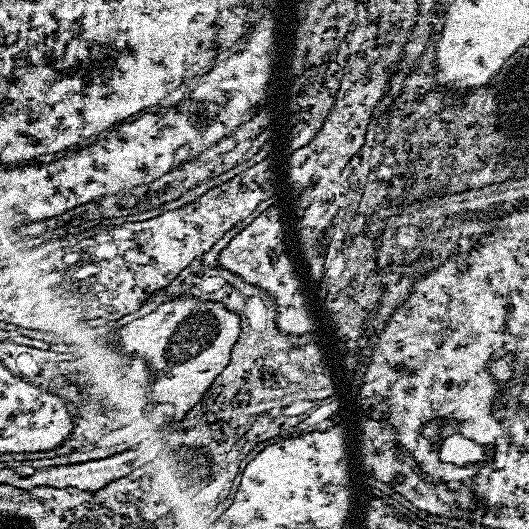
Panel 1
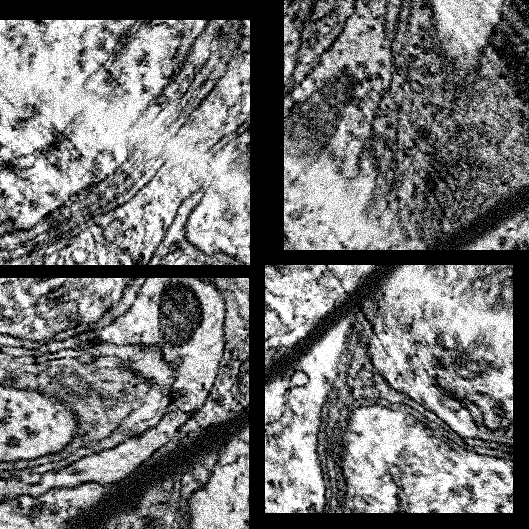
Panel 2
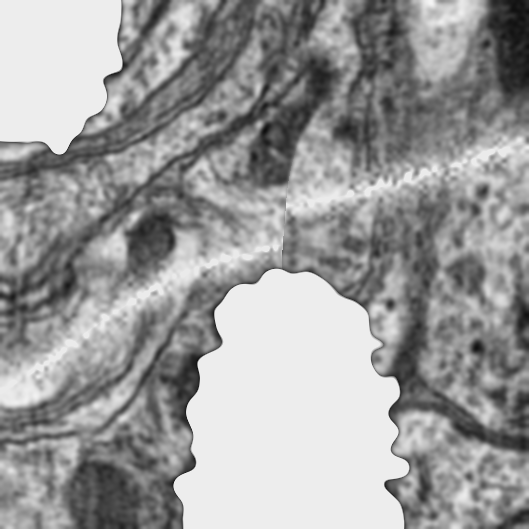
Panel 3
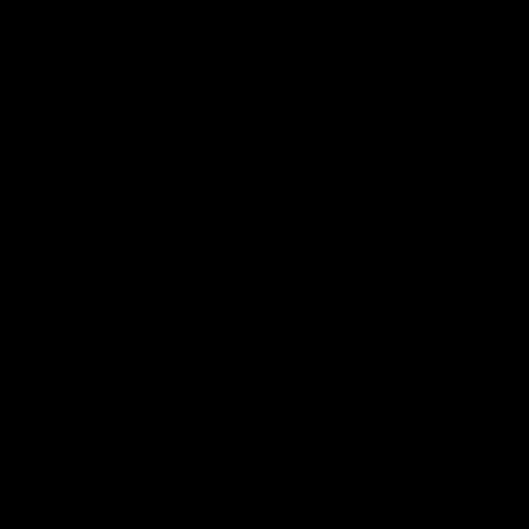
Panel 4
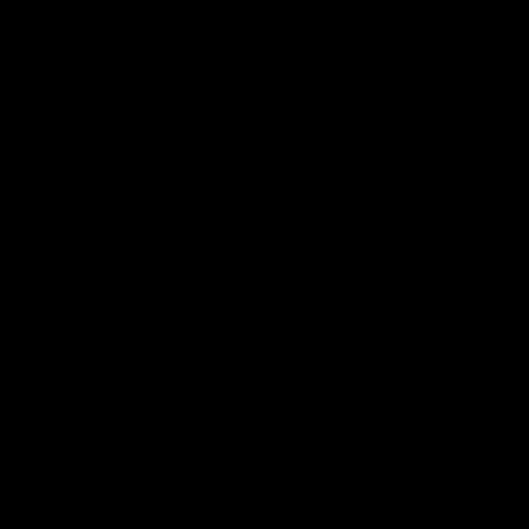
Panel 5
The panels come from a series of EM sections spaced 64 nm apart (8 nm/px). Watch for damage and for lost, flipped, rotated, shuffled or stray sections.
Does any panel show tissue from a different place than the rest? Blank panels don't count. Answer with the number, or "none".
none

